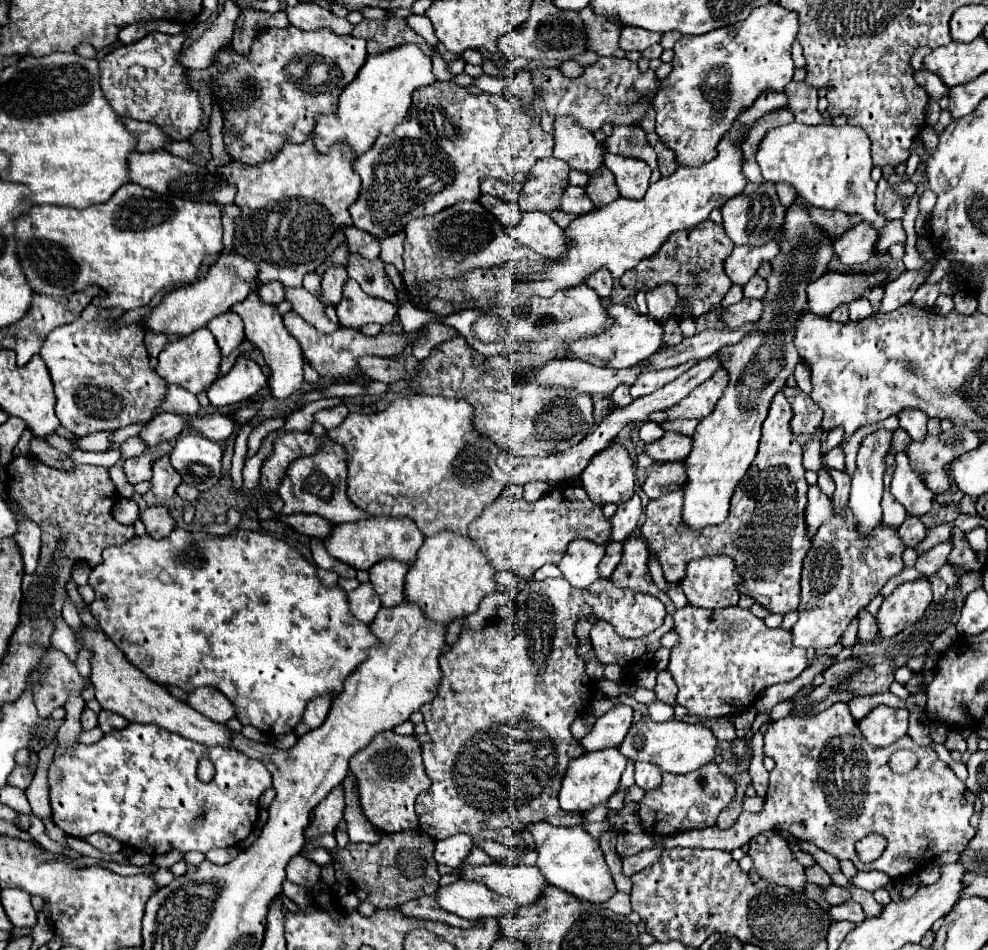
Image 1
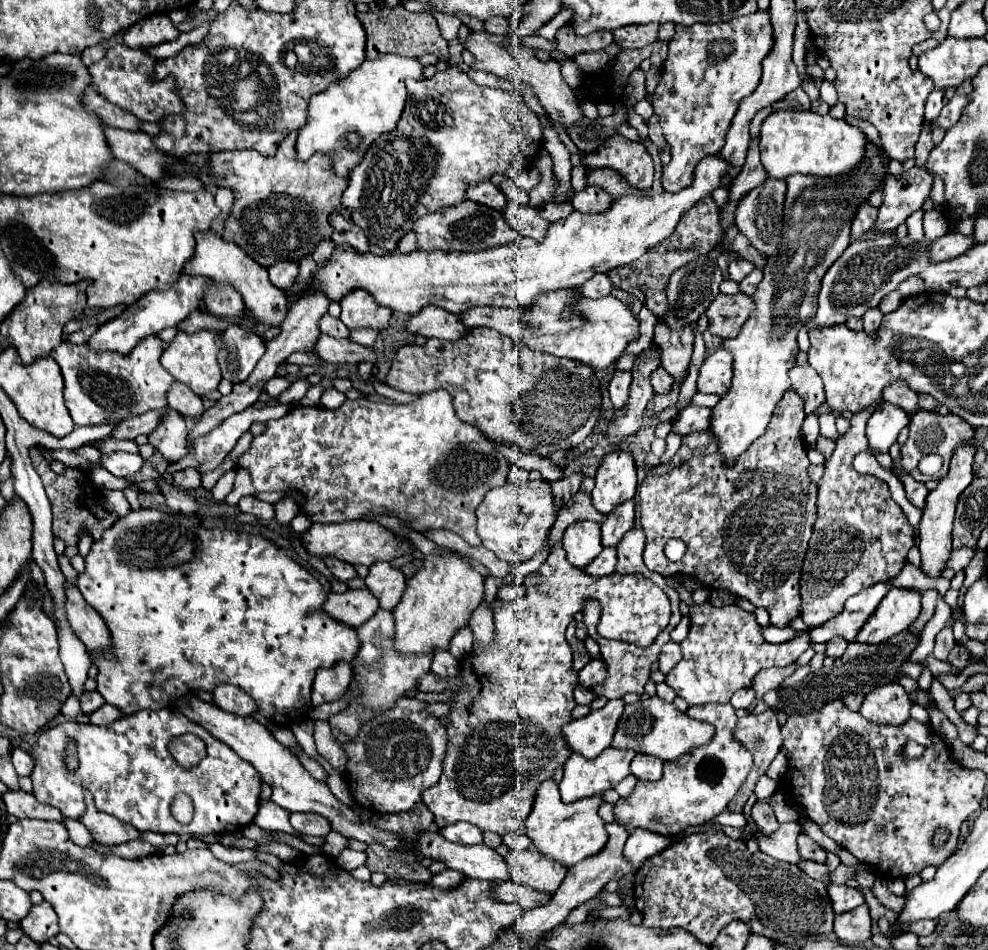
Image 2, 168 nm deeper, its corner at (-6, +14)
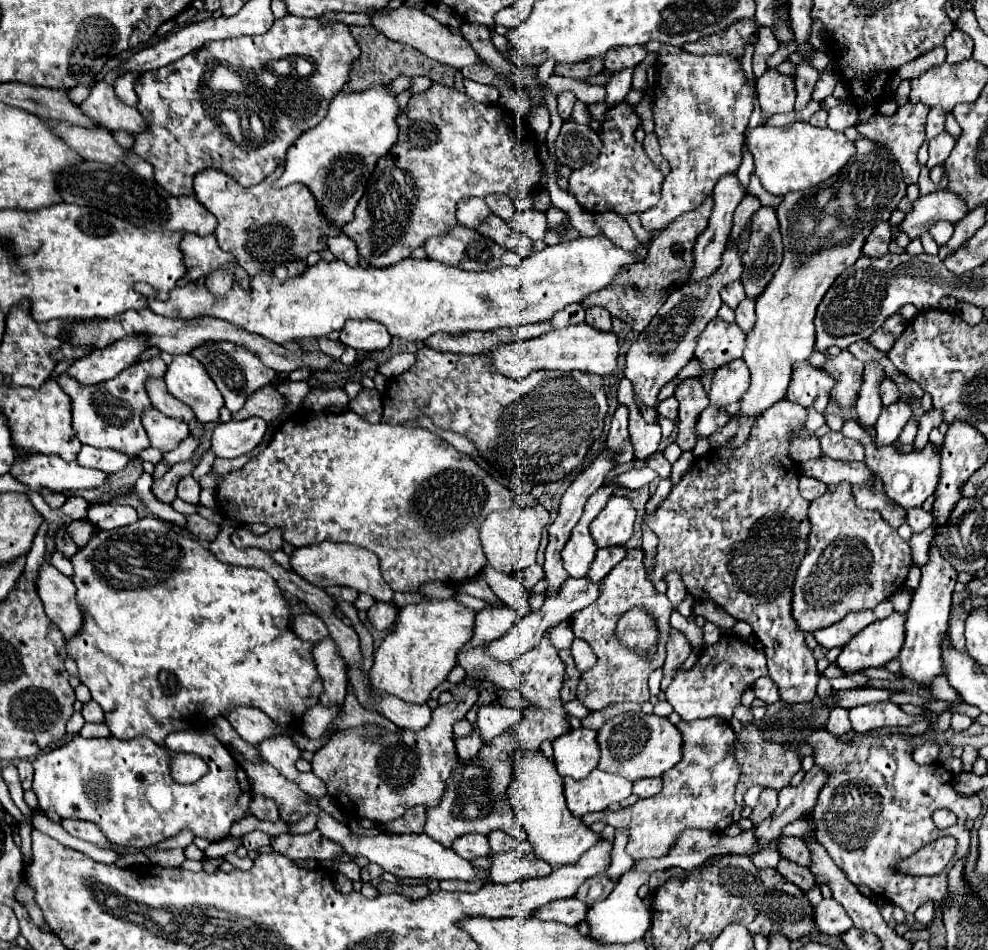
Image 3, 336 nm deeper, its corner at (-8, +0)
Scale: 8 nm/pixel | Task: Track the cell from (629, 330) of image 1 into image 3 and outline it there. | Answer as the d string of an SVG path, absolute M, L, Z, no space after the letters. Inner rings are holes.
M586 322L570 324L560 330L546 332L544 336L526 340L526 342L508 342L500 348L494 348L488 356L496 364L498 372L510 378L524 378L534 370L578 370L598 376L610 376L616 370L620 352L620 338L614 330L598 330Z

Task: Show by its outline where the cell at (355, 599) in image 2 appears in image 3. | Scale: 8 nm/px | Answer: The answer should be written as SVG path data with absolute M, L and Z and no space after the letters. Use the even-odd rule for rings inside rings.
M300 614L300 616L296 616L292 620L292 630L302 640L308 640L308 642L320 642L320 640L330 638L326 622L320 620L320 616L314 616L314 614Z

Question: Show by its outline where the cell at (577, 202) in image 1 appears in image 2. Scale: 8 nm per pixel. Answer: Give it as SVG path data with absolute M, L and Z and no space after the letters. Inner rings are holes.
M588 186L582 192L576 192L576 196L572 200L572 206L578 212L594 214L594 212L600 212L600 210L608 210L610 202L614 202L614 200L608 192L604 192L598 186Z

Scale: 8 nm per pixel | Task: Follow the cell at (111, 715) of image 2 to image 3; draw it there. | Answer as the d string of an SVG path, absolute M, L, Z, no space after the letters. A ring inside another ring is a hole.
M84 724L80 734L84 738L106 738L110 734L110 730L106 724Z

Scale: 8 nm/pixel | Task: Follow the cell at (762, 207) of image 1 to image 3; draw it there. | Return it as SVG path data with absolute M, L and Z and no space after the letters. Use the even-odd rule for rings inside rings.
M760 206L752 214L750 242L746 254L742 256L744 272L740 280L744 284L746 296L758 298L758 294L764 290L772 274L778 270L780 260L782 260L782 234L776 218L776 208Z

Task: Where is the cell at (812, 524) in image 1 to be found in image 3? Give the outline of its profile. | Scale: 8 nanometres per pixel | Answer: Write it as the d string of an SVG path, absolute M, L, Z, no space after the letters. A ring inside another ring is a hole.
M802 476L800 478L800 494L806 500L814 500L814 498L822 496L824 492L826 492L826 484L824 482L814 480L814 478L808 478L808 476Z

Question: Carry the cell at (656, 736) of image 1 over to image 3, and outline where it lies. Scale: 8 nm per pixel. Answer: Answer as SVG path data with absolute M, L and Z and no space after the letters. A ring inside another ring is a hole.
M644 712L618 714L598 730L598 740L602 752L598 768L604 772L626 776L632 782L638 778L662 776L666 770L674 768L682 760L682 738L678 728L668 718L656 714L650 716L646 716Z

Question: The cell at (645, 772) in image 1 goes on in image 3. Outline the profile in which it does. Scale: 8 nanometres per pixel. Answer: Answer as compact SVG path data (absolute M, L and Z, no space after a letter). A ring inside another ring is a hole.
M640 778L634 782L632 792L638 798L650 798L650 796L656 796L660 788L662 788L662 778Z

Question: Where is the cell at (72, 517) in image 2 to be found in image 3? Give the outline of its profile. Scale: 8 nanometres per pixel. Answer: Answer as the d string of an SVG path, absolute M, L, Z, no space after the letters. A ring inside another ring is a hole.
M42 488L40 494L42 494L42 498L46 500L46 504L48 504L50 508L54 508L54 510L60 508L60 506L66 502L66 496L64 496L64 494L54 492L54 490L48 490L48 488Z

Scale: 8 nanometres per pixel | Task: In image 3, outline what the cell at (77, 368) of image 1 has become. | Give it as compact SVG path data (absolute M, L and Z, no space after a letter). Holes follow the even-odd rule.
M154 356L150 360L136 362L124 372L120 372L116 378L94 386L84 386L78 380L70 378L66 372L58 374L54 380L72 398L72 428L82 444L94 448L116 448L136 458L138 452L150 446L148 434L142 426L142 414L152 406L146 392L146 382L152 378L162 378L164 374L166 374L164 360L160 356Z

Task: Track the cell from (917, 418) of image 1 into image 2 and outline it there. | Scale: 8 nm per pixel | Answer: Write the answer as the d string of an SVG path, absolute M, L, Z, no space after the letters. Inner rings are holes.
M892 382L890 386L886 386L886 390L882 390L882 398L904 408L906 412L912 412L918 404L918 394L912 392L906 382Z

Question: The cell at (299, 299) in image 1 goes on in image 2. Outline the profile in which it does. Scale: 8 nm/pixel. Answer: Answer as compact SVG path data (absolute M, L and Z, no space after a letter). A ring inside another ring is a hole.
M322 316L318 322L318 328L320 328L320 332L334 336L334 338L348 338L348 334L350 334L350 330L342 324L342 320L332 318L332 316Z

